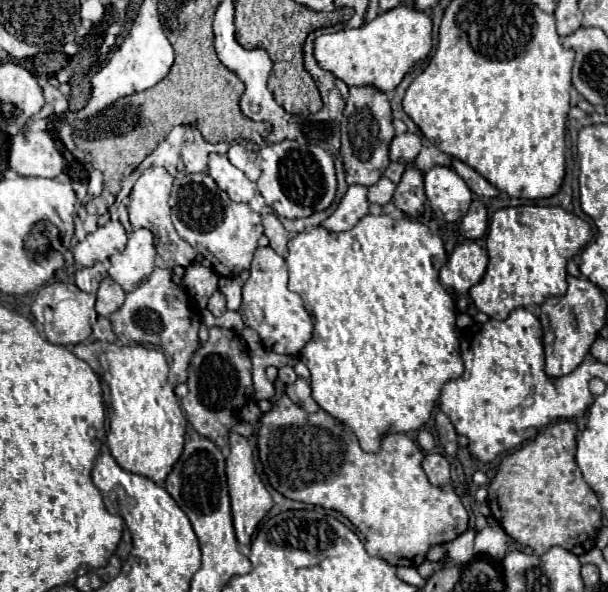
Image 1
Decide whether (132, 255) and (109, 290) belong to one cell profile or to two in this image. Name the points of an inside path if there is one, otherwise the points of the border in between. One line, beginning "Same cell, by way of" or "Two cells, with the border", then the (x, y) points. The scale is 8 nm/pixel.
Two cells, with the border (109, 276), (114, 281), (116, 281), (116, 283), (119, 283), (120, 287), (122, 287), (122, 289), (126, 292)

